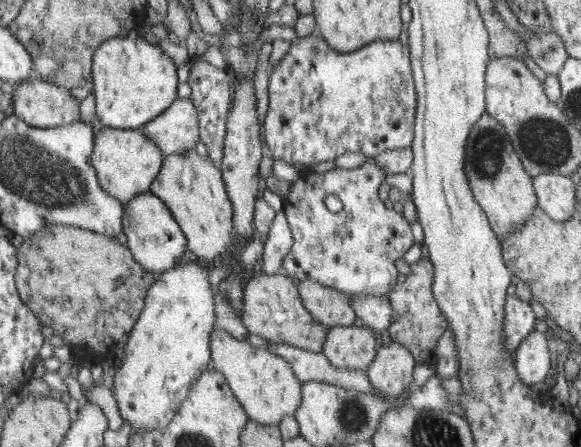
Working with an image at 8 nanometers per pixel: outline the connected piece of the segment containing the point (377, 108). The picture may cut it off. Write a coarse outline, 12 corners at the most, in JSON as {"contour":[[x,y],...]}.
{"contour":[[297,37],[268,84],[273,160],[412,147],[410,47]]}

